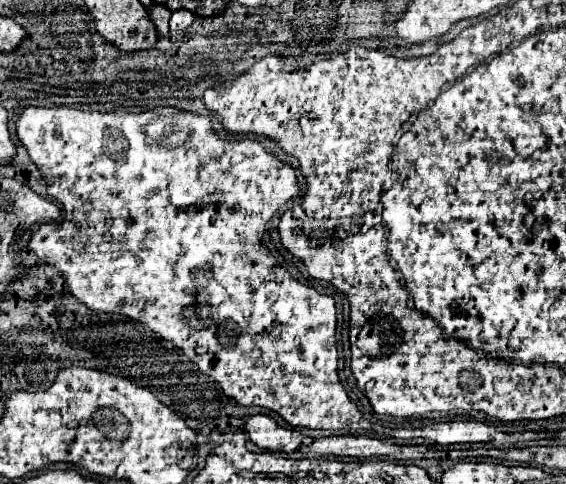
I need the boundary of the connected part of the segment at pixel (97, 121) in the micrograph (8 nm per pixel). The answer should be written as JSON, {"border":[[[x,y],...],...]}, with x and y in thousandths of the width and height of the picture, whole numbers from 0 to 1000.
{"border":[[[53,221],[28,250],[28,275],[39,300],[49,308],[53,329],[74,353],[78,370],[85,374],[85,403],[95,403],[110,424],[110,461],[78,461],[53,494],[53,514],[85,548],[99,552],[124,589],[124,605],[148,626],[163,643],[184,647],[216,647],[230,659],[240,659],[261,671],[272,688],[304,705],[314,721],[322,721],[339,750],[353,758],[357,771],[378,779],[392,808],[417,824],[424,837],[456,837],[491,853],[502,870],[516,882],[541,882],[541,886],[652,886],[671,901],[703,907],[753,905],[774,919],[809,919],[809,915],[869,915],[876,928],[908,924],[908,919],[935,909],[963,907],[965,893],[910,893],[883,895],[873,882],[862,882],[845,870],[795,870],[795,874],[761,874],[744,884],[716,886],[712,882],[684,884],[668,874],[655,876],[633,857],[633,841],[611,816],[601,779],[597,779],[597,717],[594,717],[594,638],[590,618],[583,610],[569,610],[558,597],[527,585],[502,552],[488,543],[488,535],[466,514],[459,490],[466,486],[466,469],[484,448],[488,436],[502,432],[512,411],[530,399],[523,357],[512,341],[498,337],[456,291],[392,291],[378,271],[371,242],[329,233],[307,221],[286,221],[261,233],[173,233],[173,229],[138,229],[124,221]]]}

